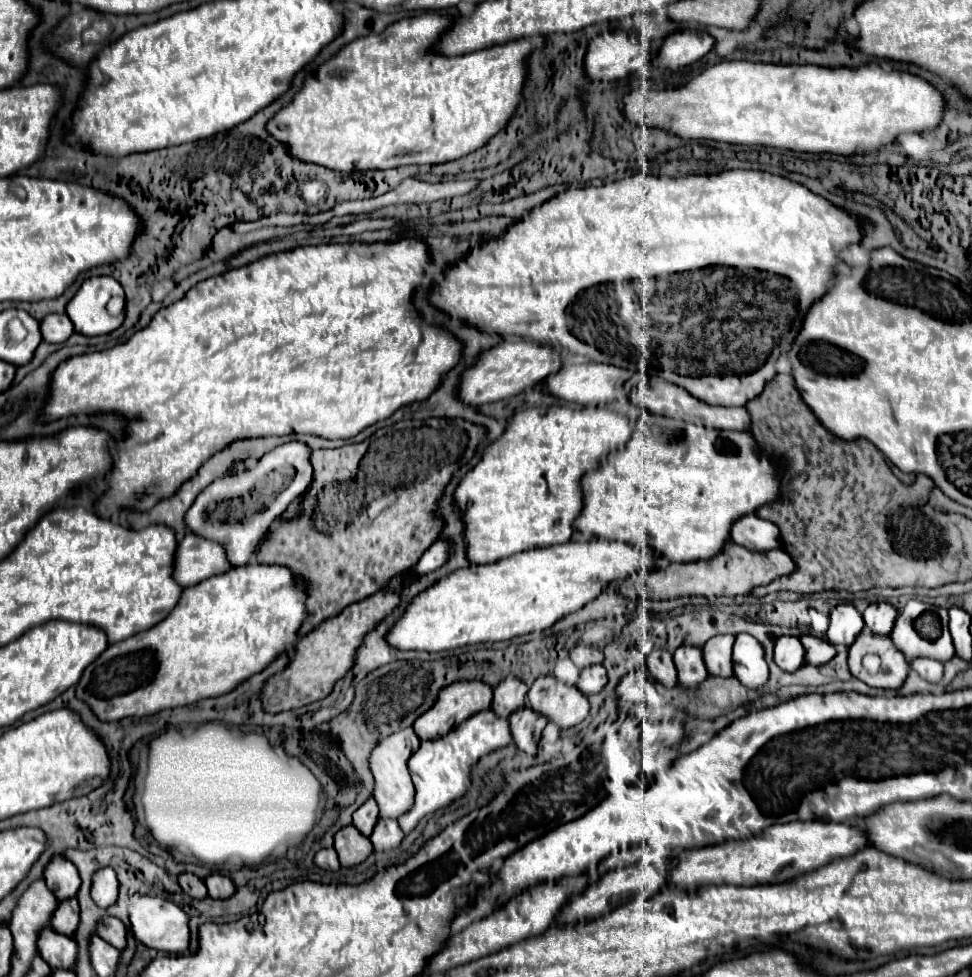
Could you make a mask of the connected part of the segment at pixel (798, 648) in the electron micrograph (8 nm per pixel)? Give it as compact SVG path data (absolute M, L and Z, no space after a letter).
M794 636L778 638L778 642L774 646L774 662L786 672L798 670L798 666L804 664L804 648L802 648L800 640Z

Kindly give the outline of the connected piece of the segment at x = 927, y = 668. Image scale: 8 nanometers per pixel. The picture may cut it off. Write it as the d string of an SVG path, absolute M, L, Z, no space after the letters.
M916 658L912 662L912 668L928 682L940 682L944 676L944 664L930 658Z

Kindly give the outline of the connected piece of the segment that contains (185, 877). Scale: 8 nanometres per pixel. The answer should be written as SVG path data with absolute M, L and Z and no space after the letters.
M180 874L180 876L178 876L178 882L180 882L182 890L184 890L190 898L202 900L202 898L208 896L208 890L206 890L204 882L202 882L198 876L194 876L194 874Z

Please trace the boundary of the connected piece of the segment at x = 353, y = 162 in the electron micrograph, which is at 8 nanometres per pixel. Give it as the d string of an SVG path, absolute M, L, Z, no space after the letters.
M424 12L420 16L402 18L402 20L394 22L394 24L390 24L382 34L372 34L372 36L364 36L364 38L358 38L358 40L350 42L332 60L324 62L318 68L316 74L312 74L312 76L308 76L304 80L304 88L294 96L294 100L288 106L284 106L272 118L272 122L268 124L268 130L272 134L276 134L278 140L286 142L288 148L290 148L290 154L296 154L296 158L302 158L306 162L314 162L314 164L320 164L320 166L326 166L326 168L342 170L342 172L350 172L352 166L356 170L386 170L386 168L396 168L396 166L406 166L406 164L442 164L442 162L450 162L450 160L462 158L462 156L486 146L488 140L492 136L496 136L500 130L504 130L508 126L508 122L516 116L520 104L524 102L522 88L524 88L526 76L528 76L528 58L536 50L546 48L548 38L544 38L544 36L520 38L520 40L512 40L512 42L506 42L506 44L500 44L500 46L492 46L492 48L482 48L482 50L476 50L476 52L470 52L470 54L462 54L462 56L438 54L434 50L434 46L440 40L440 36L446 34L446 30L454 28L454 20L456 20L456 16L450 16L450 14Z

